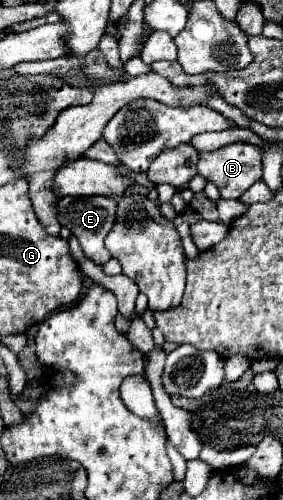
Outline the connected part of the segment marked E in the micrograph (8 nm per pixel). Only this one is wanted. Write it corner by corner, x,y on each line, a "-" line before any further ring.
67,195
67,197
61,197
57,211
59,211
59,223
63,227
67,227
79,239
85,255
91,257
97,265
105,265
111,259
111,253
107,253
103,241
117,221
117,199
111,199
111,197
71,197
71,195

